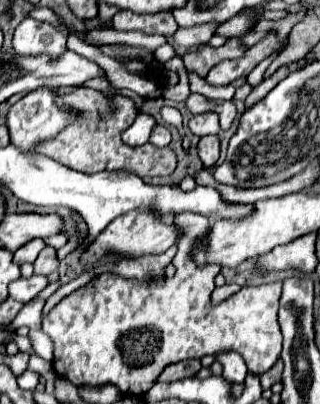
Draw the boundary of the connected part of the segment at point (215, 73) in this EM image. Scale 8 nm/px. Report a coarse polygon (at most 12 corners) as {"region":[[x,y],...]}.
{"region":[[274,35],[250,47],[242,59],[212,67],[206,81],[214,87],[230,85],[248,75],[284,39]]}

